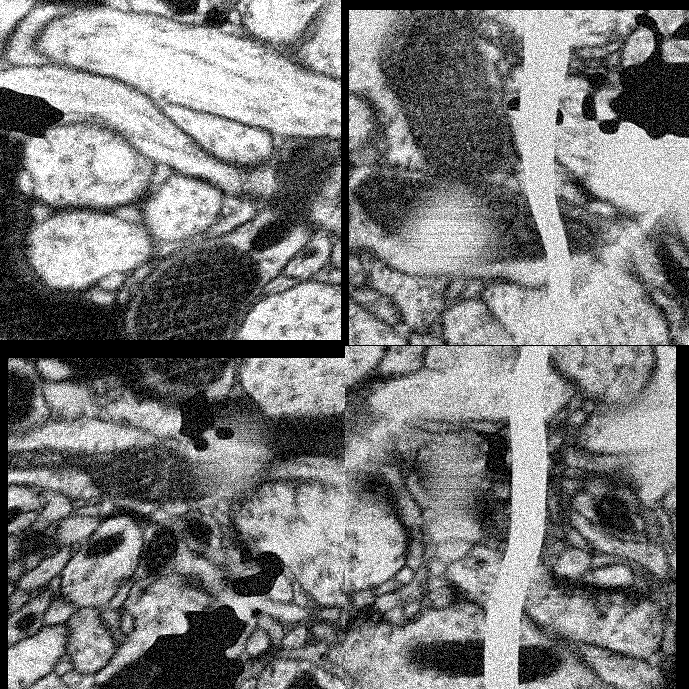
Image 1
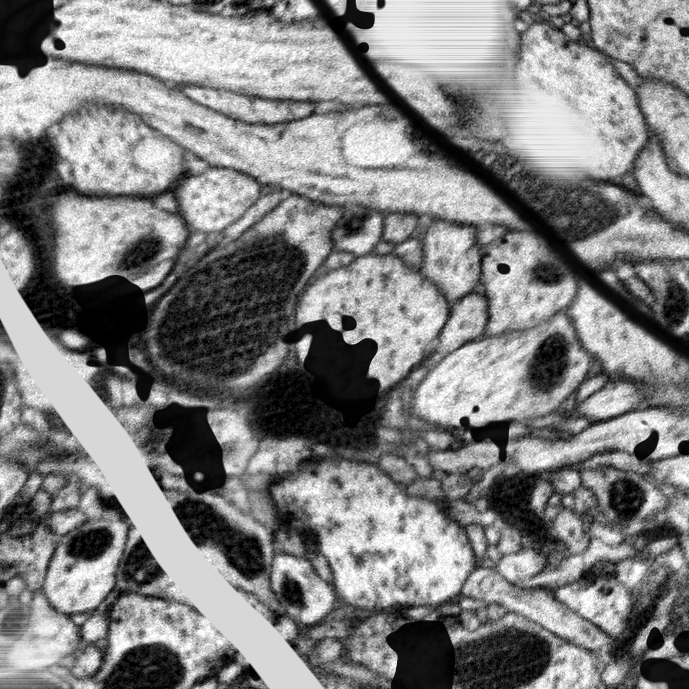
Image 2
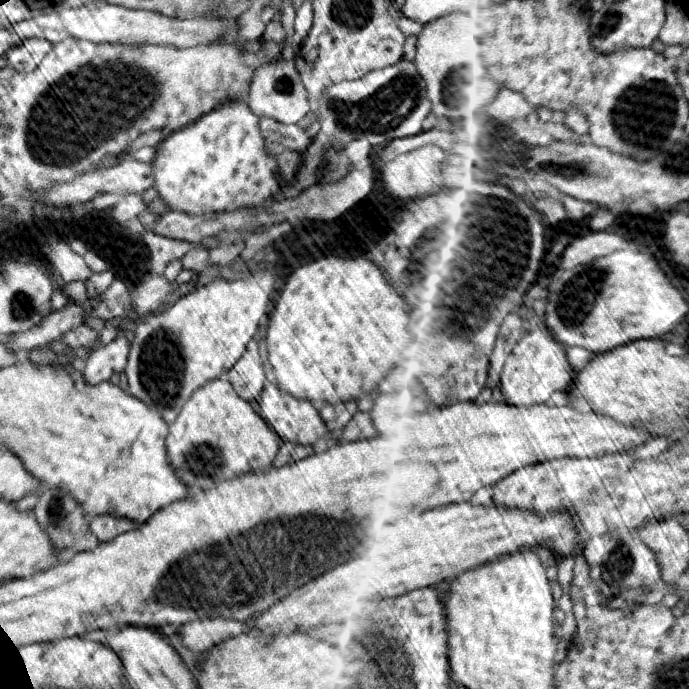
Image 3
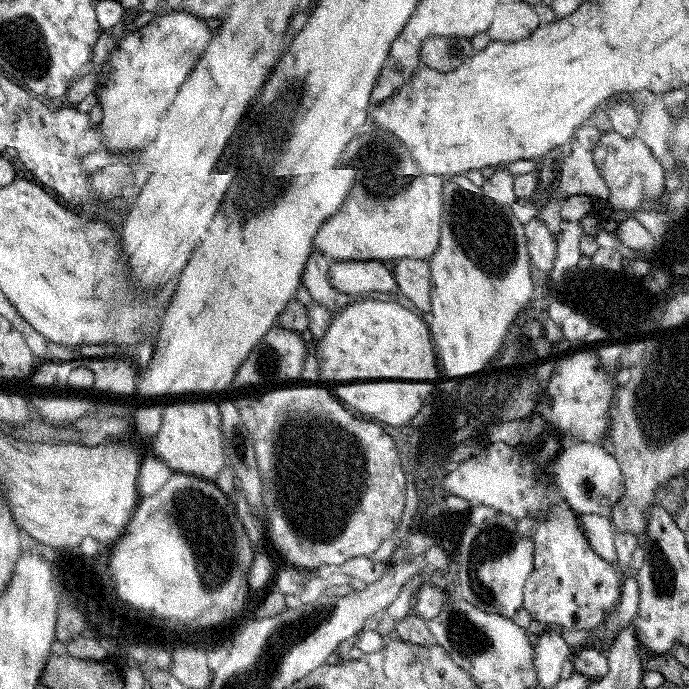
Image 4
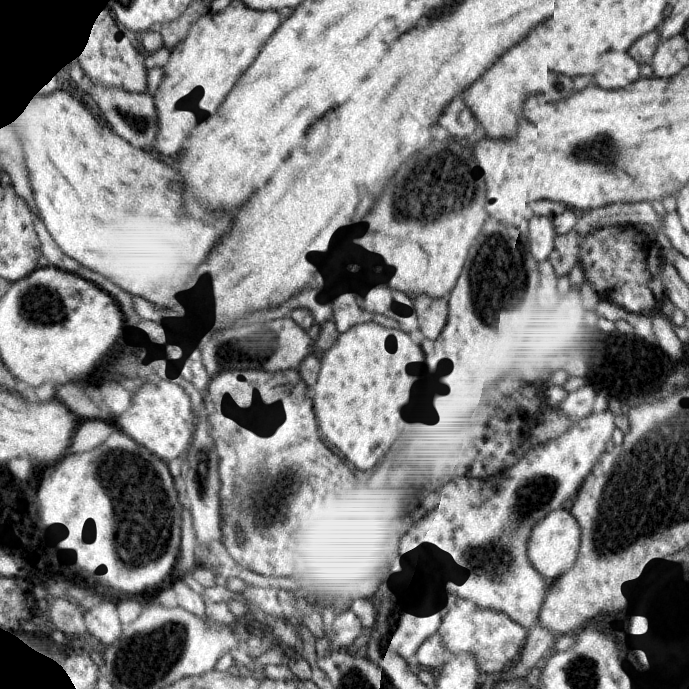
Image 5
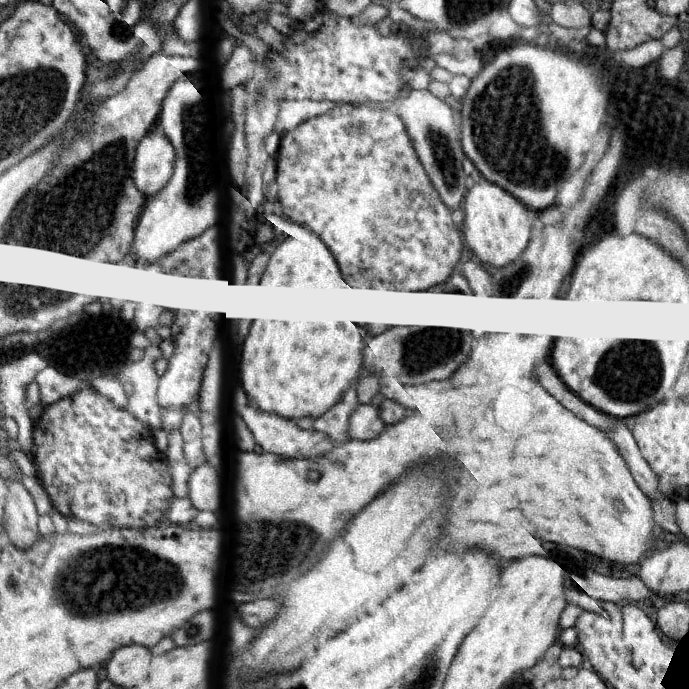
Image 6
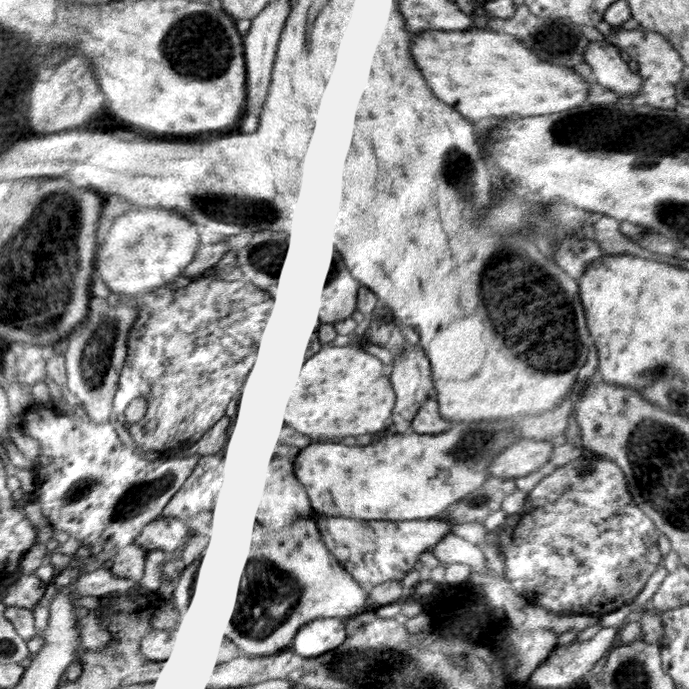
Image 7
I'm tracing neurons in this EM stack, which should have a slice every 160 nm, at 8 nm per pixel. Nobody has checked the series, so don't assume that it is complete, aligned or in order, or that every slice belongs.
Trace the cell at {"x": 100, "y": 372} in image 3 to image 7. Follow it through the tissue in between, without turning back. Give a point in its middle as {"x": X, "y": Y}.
{"x": 524, "y": 457}

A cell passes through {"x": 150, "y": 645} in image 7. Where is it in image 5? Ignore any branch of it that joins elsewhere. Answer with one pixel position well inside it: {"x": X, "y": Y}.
{"x": 456, "y": 682}

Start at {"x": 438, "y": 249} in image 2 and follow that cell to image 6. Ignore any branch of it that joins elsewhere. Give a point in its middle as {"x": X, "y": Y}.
{"x": 274, "y": 434}

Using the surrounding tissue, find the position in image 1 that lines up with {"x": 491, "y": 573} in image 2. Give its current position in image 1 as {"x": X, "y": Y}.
{"x": 416, "y": 570}

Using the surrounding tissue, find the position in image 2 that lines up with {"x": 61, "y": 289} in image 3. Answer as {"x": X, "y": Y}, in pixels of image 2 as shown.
{"x": 584, "y": 511}

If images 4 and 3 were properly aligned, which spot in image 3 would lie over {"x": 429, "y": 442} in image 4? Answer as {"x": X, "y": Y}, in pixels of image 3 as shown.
{"x": 354, "y": 219}

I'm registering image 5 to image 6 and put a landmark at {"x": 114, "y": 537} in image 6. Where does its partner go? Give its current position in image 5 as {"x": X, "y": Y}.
{"x": 616, "y": 198}

